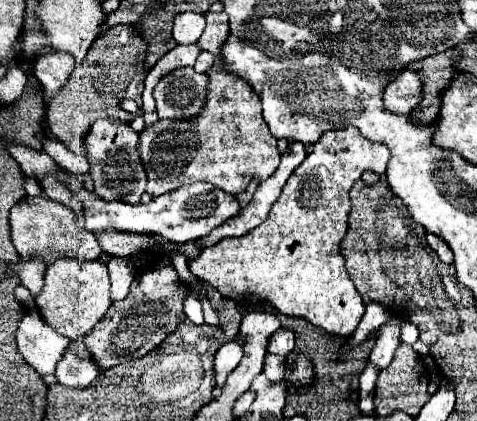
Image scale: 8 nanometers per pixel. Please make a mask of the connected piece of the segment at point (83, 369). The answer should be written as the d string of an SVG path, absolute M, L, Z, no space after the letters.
M66 350L54 374L56 374L58 384L82 390L92 384L92 380L100 374L100 370L92 358L88 358L88 356L80 358L78 352Z

